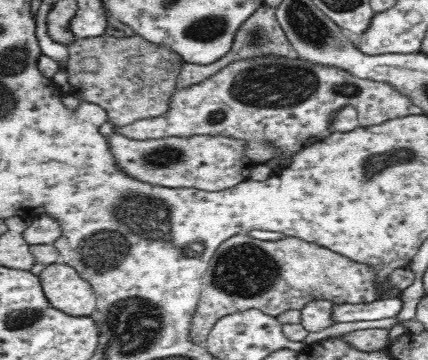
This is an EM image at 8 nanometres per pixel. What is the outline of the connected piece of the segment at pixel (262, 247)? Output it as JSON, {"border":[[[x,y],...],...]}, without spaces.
{"border":[[[235,235],[223,241],[206,263],[204,277],[201,277],[201,297],[190,325],[190,338],[196,344],[204,343],[208,332],[221,317],[247,309],[258,309],[277,317],[289,309],[300,310],[308,302],[315,300],[328,300],[336,304],[374,302],[378,299],[374,281],[376,270],[372,266],[352,261],[331,249],[297,237],[284,236],[274,240],[261,240],[249,235]]]}

